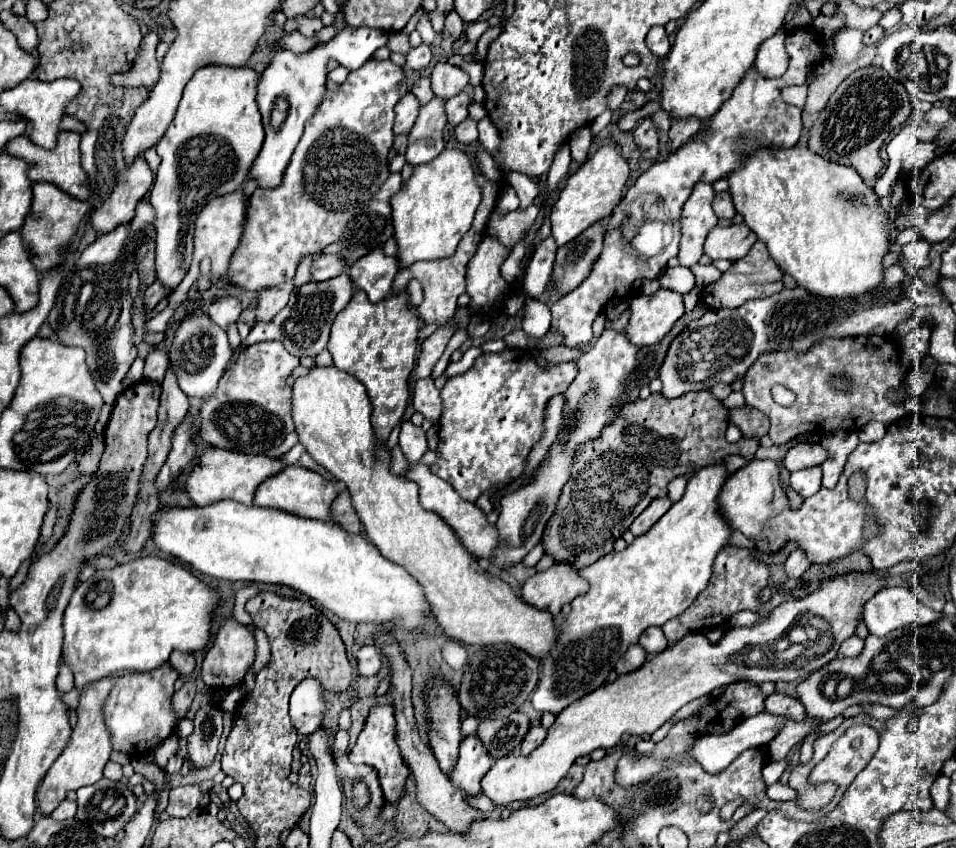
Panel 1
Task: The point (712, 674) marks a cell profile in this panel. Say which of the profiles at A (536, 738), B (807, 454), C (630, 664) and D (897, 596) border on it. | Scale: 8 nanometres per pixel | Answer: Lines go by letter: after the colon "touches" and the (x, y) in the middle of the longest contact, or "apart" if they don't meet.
A: touches (537, 747)
B: apart
C: touches (635, 669)
D: touches (866, 601)

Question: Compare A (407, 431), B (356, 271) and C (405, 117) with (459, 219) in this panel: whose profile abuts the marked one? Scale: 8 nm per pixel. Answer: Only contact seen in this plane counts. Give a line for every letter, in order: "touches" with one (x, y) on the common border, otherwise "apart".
A: apart
B: touches (398, 261)
C: apart

